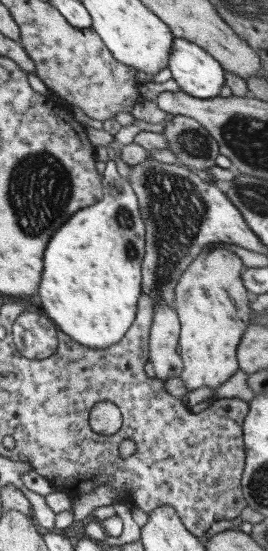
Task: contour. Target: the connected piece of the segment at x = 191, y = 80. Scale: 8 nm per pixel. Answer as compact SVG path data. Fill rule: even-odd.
M174 38L167 67L181 90L194 98L216 98L225 84L223 66L190 40Z

